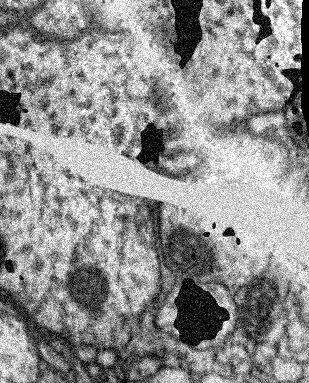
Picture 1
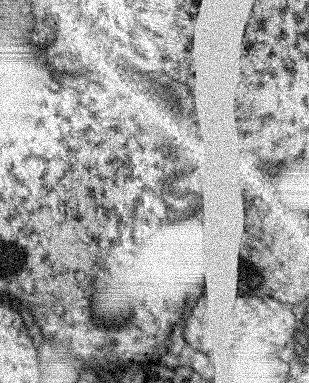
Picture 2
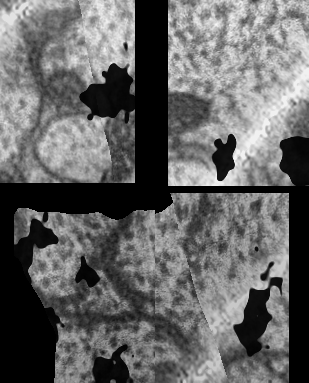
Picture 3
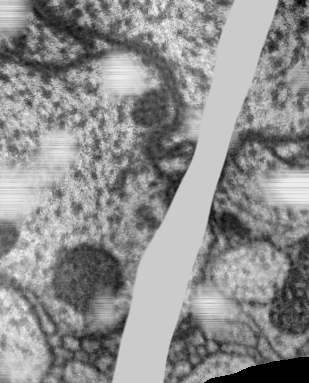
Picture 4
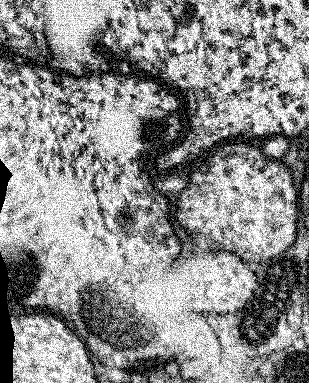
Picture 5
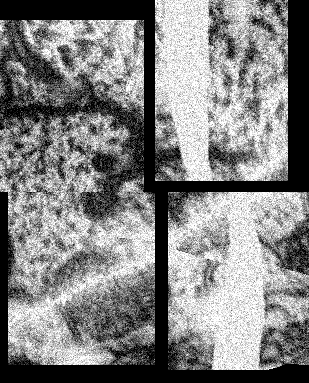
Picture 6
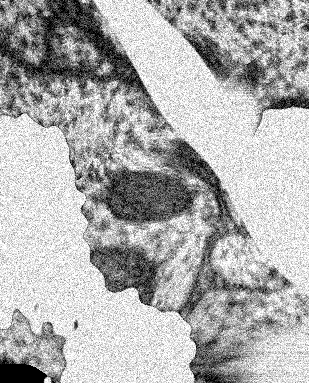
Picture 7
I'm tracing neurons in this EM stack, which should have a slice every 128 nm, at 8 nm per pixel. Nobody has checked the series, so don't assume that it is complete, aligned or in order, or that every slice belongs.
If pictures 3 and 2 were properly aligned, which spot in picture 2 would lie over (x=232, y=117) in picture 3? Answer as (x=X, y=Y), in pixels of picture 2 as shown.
(x=45, y=271)

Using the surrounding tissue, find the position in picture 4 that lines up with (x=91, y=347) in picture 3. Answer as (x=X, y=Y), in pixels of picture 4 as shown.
(x=45, y=91)

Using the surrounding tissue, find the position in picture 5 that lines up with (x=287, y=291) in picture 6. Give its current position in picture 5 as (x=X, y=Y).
(x=223, y=302)

